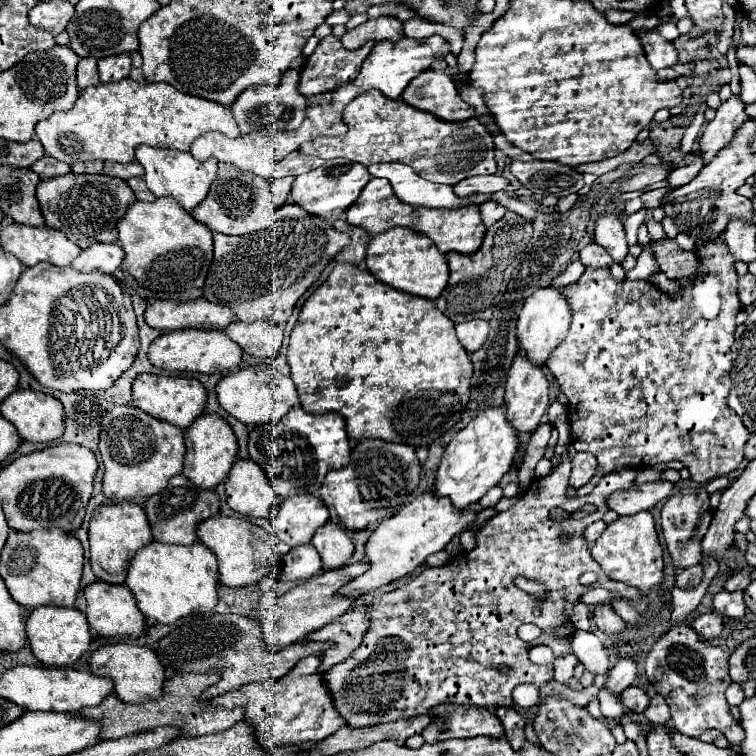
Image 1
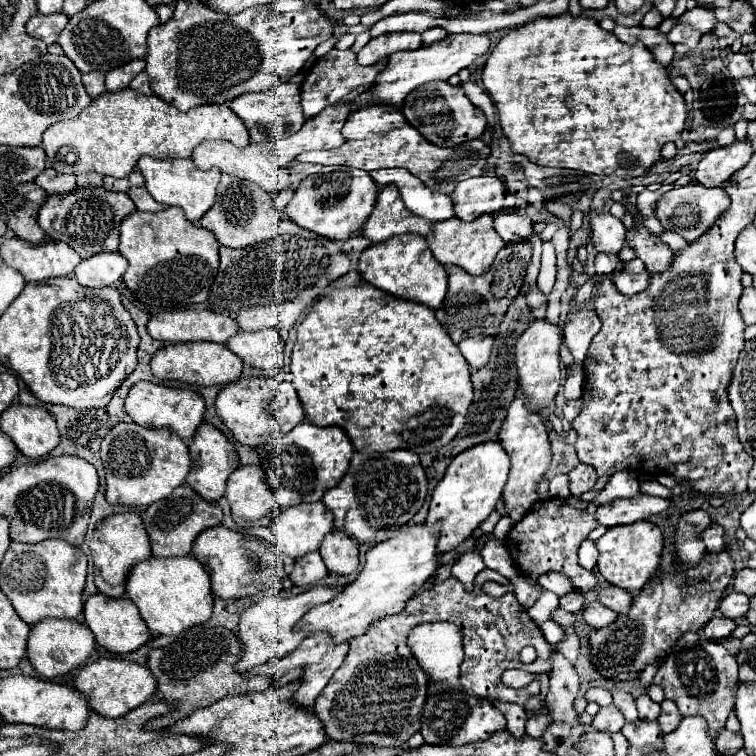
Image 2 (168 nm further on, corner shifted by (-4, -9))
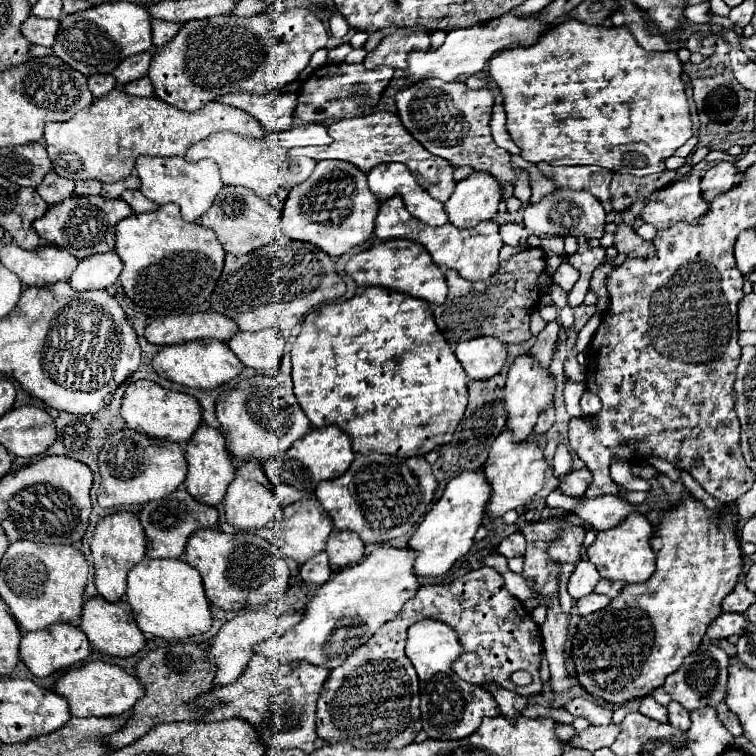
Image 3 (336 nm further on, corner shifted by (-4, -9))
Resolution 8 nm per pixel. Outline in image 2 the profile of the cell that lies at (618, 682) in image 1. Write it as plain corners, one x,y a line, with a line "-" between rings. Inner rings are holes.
612,703
608,707
602,707
598,711
598,715
594,717
594,723
592,723
596,729
600,731
606,731
606,733
614,733
614,731
620,731
622,725
624,725
624,715
622,711

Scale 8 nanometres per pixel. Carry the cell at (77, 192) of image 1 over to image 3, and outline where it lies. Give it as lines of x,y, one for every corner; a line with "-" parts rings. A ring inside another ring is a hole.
70,197
58,205
52,205
48,213
36,223
32,223
32,229
50,245
64,247
70,251
76,259
86,259
96,253
108,253
114,251
114,225
132,215
132,209
122,199
104,199
104,197

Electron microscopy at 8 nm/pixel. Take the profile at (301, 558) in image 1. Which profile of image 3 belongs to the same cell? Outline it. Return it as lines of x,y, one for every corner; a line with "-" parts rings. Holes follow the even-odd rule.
322,551
316,557
308,559
302,567
300,567
300,577
304,583
318,583
324,585
330,577
332,577
332,567
328,561
328,555

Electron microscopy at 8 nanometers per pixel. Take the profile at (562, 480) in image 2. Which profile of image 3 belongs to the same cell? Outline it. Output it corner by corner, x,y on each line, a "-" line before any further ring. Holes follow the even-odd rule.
552,491
552,493
546,497
546,507
550,507
550,509
572,511
578,503
580,503
580,499
576,499
576,497
568,497
568,495
564,495
562,491

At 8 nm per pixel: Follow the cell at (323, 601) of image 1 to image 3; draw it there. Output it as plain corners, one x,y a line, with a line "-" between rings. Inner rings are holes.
240,611
234,619
230,619
228,623
222,625
222,629
216,633
216,637
210,643
208,649
208,659
212,659
212,663
216,665
216,679
214,679
214,687
220,685
230,685
234,683
242,671
246,669
250,657
252,657
252,647
272,635
282,635
286,629
290,629
292,625
300,623
302,613
284,613
280,617
276,617
272,611

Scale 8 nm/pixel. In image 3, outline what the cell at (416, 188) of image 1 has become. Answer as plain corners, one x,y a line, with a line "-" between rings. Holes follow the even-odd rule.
388,163
374,167
368,173
370,191
380,199
390,199
392,195
400,195
404,199
406,209
414,219
420,219
426,225
446,225
448,215
440,201
432,199
414,179
414,175
404,167
404,163

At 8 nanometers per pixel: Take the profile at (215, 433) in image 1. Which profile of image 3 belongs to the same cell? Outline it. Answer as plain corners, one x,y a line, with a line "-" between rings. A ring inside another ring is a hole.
202,425
192,439
184,445
184,455
186,455
186,463
188,463
188,475
186,475
186,491
198,501
198,503
206,503
206,505
218,505
224,499
224,493
230,485
230,481
234,479
234,465
232,465
232,457
226,449
224,443
224,435
208,425

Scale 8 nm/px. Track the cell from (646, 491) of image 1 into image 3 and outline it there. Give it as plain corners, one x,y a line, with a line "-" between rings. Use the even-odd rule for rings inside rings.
598,495
598,497
582,497
578,507
572,509
570,513
584,519
596,531
604,531
622,523
622,519
630,511
634,511
634,507
622,501
618,495

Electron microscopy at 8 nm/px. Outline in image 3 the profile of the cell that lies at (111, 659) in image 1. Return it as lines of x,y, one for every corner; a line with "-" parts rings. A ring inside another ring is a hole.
94,661
82,667
66,671
54,685
54,691
68,701
70,713
74,717
120,717
128,713
134,703
144,695
144,687
134,675
112,663

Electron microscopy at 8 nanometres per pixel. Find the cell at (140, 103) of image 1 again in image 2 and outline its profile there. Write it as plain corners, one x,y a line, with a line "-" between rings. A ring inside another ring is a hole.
124,89
118,93
106,91
76,119
50,125
44,131
42,147
48,163
60,173
78,175
96,171
102,175
124,177
136,167
138,157
142,155
156,159
192,157
194,147
204,139
224,139
236,147
246,147
250,143
244,123
228,105
200,105
182,113
156,95
146,97
132,89

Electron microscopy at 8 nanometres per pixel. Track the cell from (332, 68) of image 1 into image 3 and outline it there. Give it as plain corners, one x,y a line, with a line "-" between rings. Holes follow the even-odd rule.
328,63
310,75
310,81
304,85
306,89
300,89
296,119
304,123
328,123
328,121
344,119
344,117
370,115
372,109
380,103
380,97
384,89
388,87
390,79
392,79
390,67
368,71
360,63
358,65

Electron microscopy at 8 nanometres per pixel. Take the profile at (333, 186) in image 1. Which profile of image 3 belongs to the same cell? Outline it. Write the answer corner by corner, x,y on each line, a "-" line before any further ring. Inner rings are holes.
320,161
316,163
314,173
304,183
290,189
286,205
282,209
282,233
292,241
308,241
326,251
330,257
340,257
348,253
352,247
364,245
372,237
378,209
380,201
368,189
366,175
358,167
344,161

